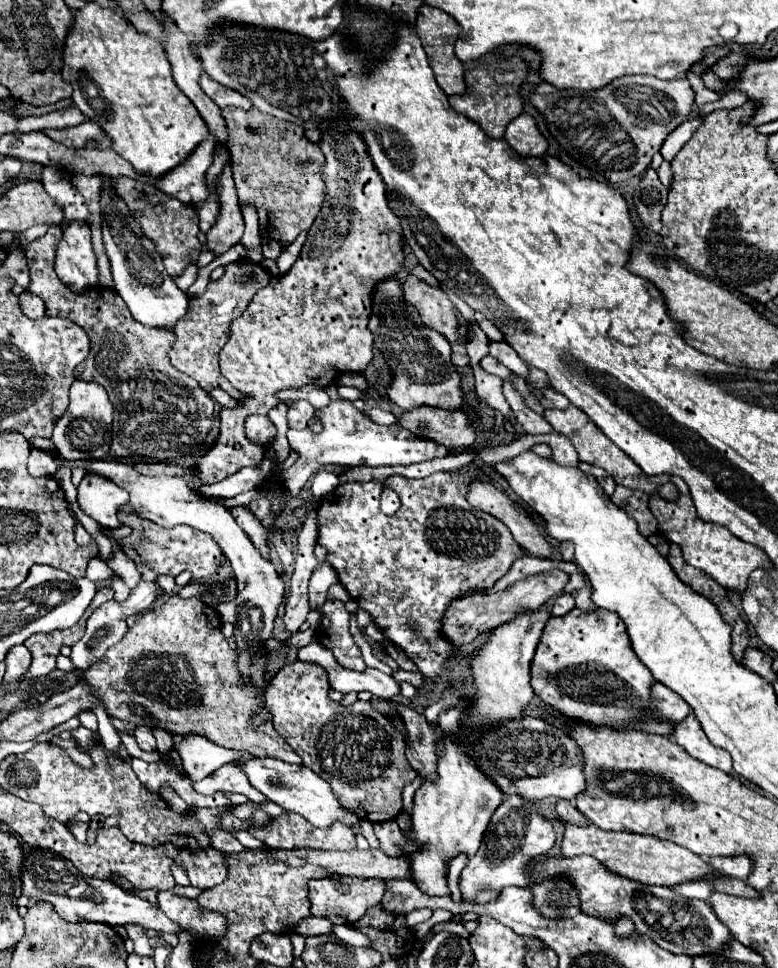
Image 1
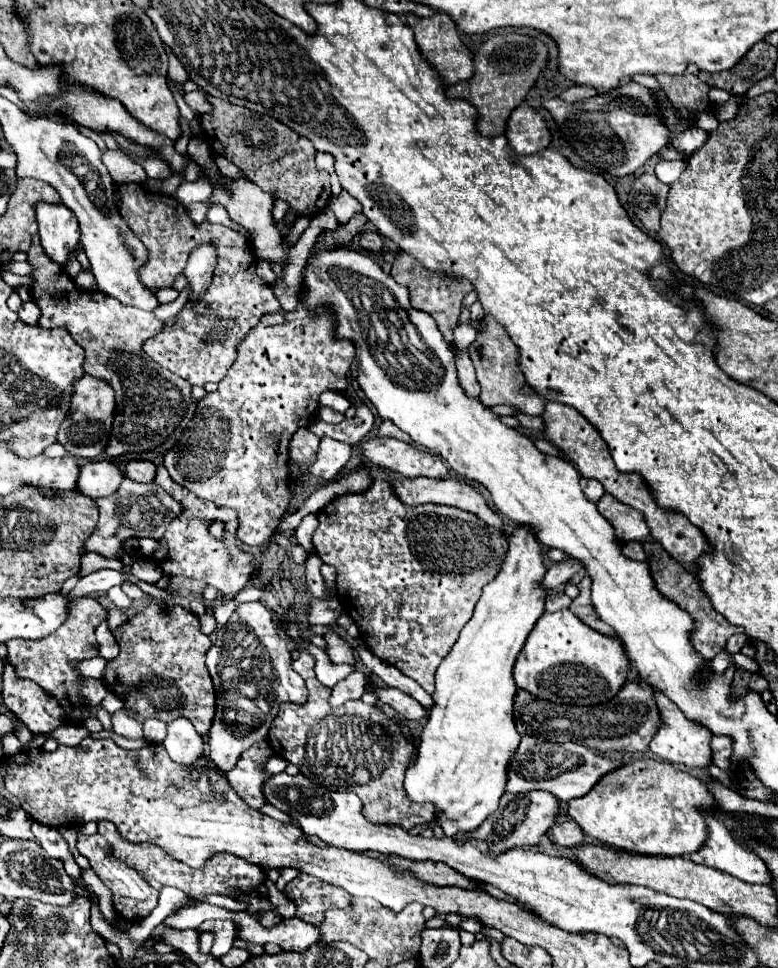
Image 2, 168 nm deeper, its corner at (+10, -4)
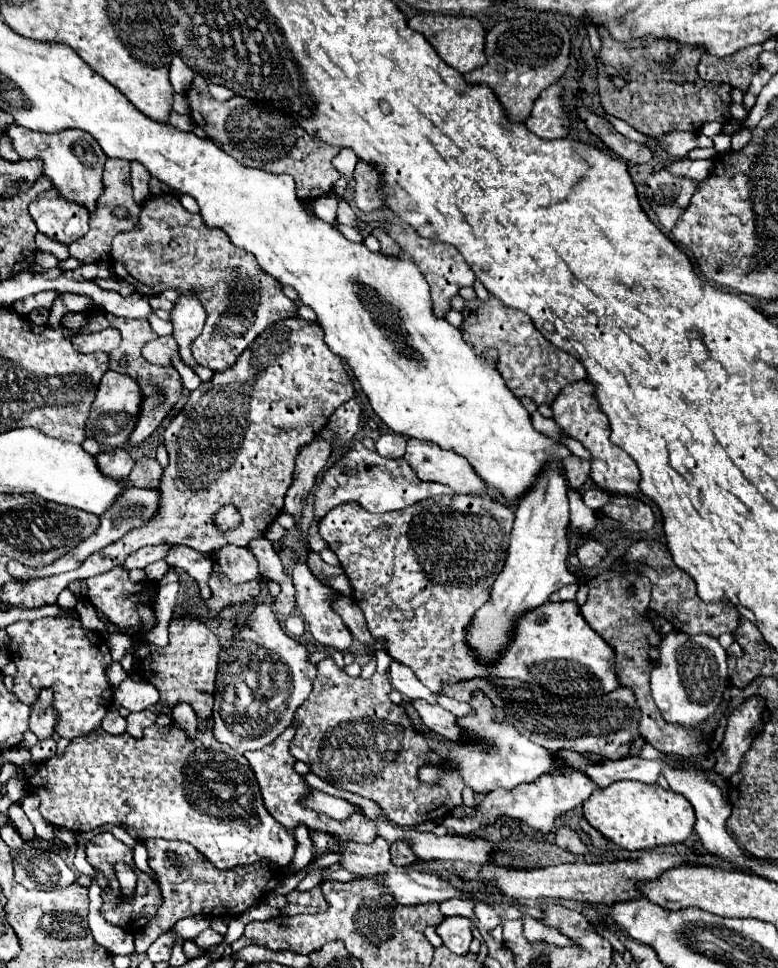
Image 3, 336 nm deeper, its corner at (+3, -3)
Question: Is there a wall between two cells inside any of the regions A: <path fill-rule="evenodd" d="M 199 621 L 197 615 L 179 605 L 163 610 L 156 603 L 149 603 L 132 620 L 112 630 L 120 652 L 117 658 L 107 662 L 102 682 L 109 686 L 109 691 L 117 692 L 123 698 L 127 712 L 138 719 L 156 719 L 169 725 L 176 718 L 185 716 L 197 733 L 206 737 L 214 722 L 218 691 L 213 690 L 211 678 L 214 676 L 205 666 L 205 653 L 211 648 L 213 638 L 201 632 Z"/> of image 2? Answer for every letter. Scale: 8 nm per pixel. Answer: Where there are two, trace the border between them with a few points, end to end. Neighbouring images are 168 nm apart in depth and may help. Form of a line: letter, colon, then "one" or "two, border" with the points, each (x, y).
A: one

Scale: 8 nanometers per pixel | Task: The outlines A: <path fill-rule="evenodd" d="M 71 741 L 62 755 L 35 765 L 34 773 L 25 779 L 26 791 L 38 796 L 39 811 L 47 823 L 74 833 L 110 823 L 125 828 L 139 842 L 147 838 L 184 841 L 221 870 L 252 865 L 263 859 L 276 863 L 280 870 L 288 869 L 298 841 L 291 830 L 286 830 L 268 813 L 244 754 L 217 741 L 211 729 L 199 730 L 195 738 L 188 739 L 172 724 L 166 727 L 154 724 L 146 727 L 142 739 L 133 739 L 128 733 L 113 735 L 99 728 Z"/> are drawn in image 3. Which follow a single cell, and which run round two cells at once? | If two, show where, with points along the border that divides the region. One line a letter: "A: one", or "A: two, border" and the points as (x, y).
A: one

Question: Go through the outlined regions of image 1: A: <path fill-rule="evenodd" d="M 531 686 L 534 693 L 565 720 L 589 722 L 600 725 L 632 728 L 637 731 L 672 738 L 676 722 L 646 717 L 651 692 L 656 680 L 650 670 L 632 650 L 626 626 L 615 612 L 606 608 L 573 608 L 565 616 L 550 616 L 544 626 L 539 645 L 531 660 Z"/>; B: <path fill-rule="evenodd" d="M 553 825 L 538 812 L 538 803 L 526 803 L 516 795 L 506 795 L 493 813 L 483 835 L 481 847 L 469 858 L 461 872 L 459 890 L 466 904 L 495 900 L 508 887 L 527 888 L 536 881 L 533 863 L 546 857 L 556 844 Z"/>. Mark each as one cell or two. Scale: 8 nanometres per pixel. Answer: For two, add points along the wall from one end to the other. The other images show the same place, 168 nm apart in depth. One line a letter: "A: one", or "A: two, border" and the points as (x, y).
A: one
B: one

